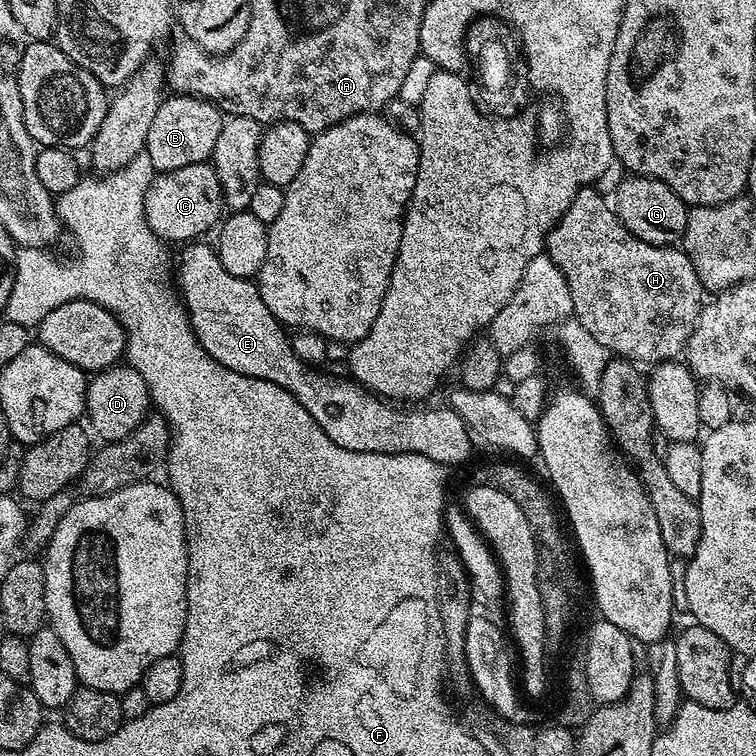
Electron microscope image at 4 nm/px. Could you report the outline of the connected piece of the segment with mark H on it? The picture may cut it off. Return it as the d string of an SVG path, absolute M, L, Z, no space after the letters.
M592 186L581 188L578 195L574 198L574 202L570 202L570 206L566 212L562 214L560 221L548 231L548 239L546 241L546 253L548 257L557 264L558 270L562 272L563 278L566 278L566 285L569 286L570 297L573 303L572 316L574 320L584 326L587 333L589 333L595 341L600 342L613 357L631 360L640 366L645 366L644 364L648 364L647 366L655 366L666 360L675 360L687 349L690 334L694 330L694 326L700 317L700 311L702 311L706 303L706 289L698 278L694 262L688 257L683 247L642 242L642 238L630 234L630 230L626 230L626 226L616 217L615 207L613 207L609 201L607 204L607 202L604 201L603 194L595 192L596 190L597 189Z

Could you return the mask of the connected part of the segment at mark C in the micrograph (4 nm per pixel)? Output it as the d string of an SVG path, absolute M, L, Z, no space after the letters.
M211 163L182 166L182 170L161 172L152 178L152 185L144 192L144 213L150 230L159 240L192 242L207 228L215 229L225 211L220 195L220 183Z

